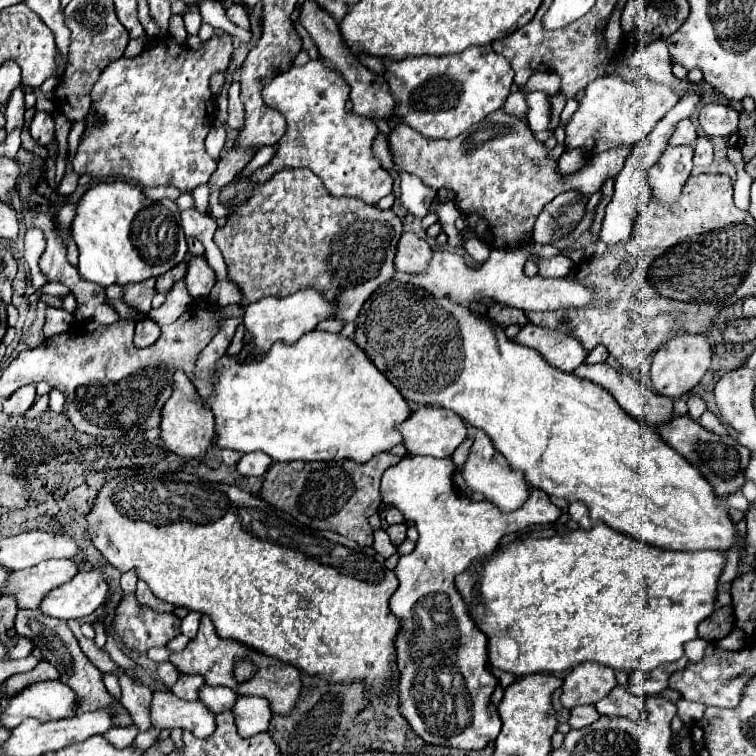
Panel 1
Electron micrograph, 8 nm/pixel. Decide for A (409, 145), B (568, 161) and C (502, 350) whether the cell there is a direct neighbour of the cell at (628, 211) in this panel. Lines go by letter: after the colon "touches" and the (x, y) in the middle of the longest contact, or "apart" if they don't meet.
A: touches (624, 161)
B: apart
C: apart

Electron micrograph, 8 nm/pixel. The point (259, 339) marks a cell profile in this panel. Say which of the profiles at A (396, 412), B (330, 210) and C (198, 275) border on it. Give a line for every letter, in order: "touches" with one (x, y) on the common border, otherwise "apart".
A: touches (287, 342)
B: touches (296, 292)
C: apart

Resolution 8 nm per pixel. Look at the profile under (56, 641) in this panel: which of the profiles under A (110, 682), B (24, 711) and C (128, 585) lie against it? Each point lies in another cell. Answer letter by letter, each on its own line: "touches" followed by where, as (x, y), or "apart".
A: touches (105, 689)
B: touches (74, 692)
C: apart

